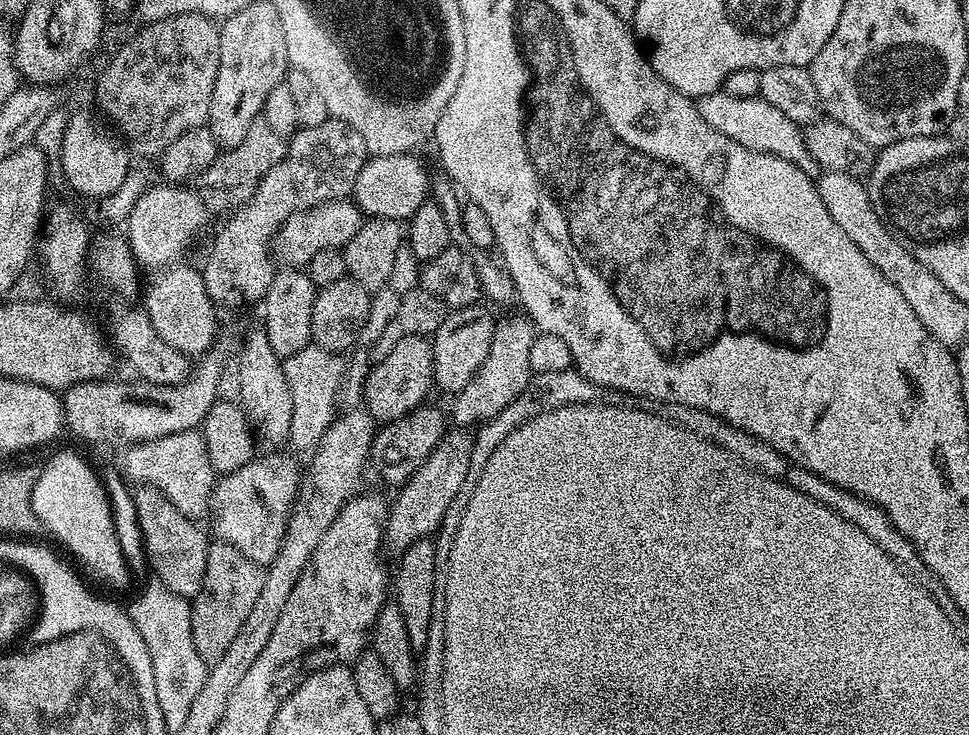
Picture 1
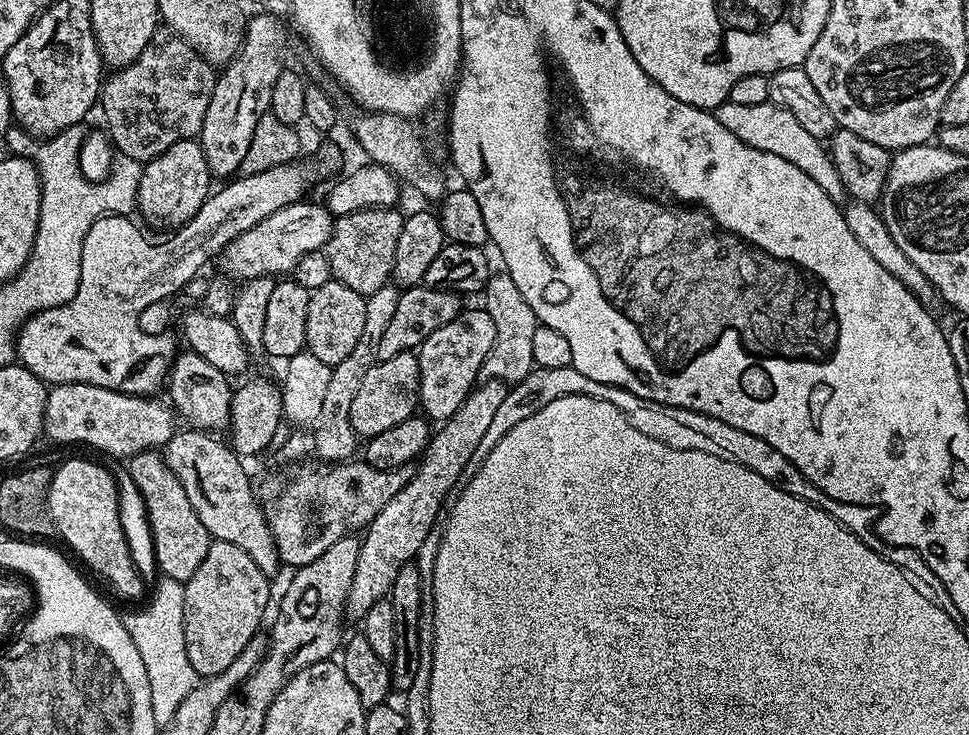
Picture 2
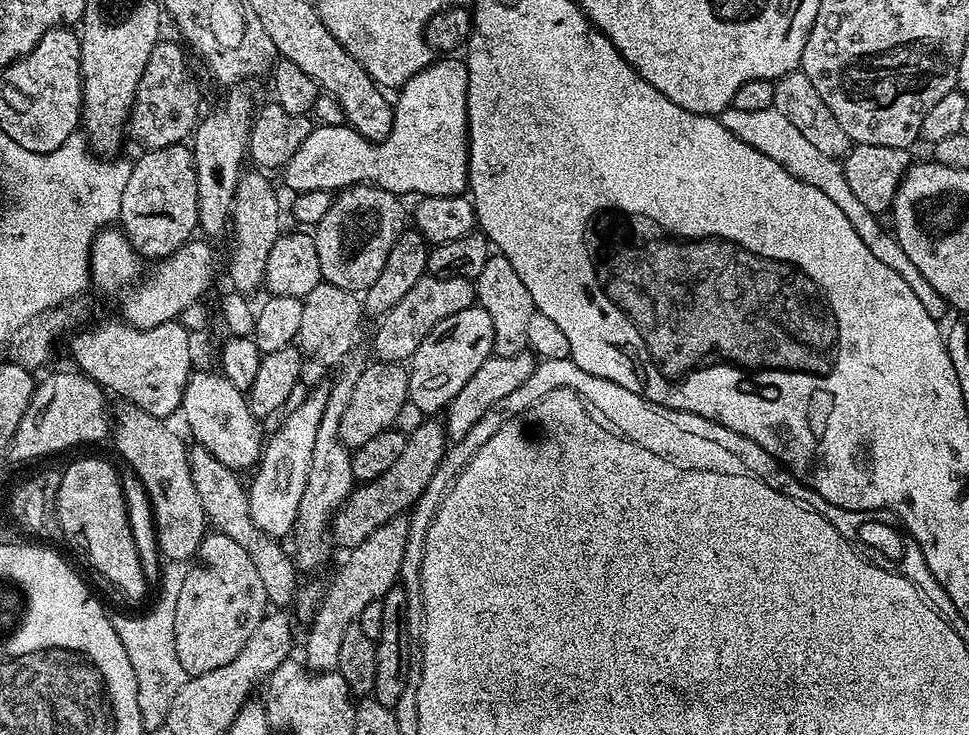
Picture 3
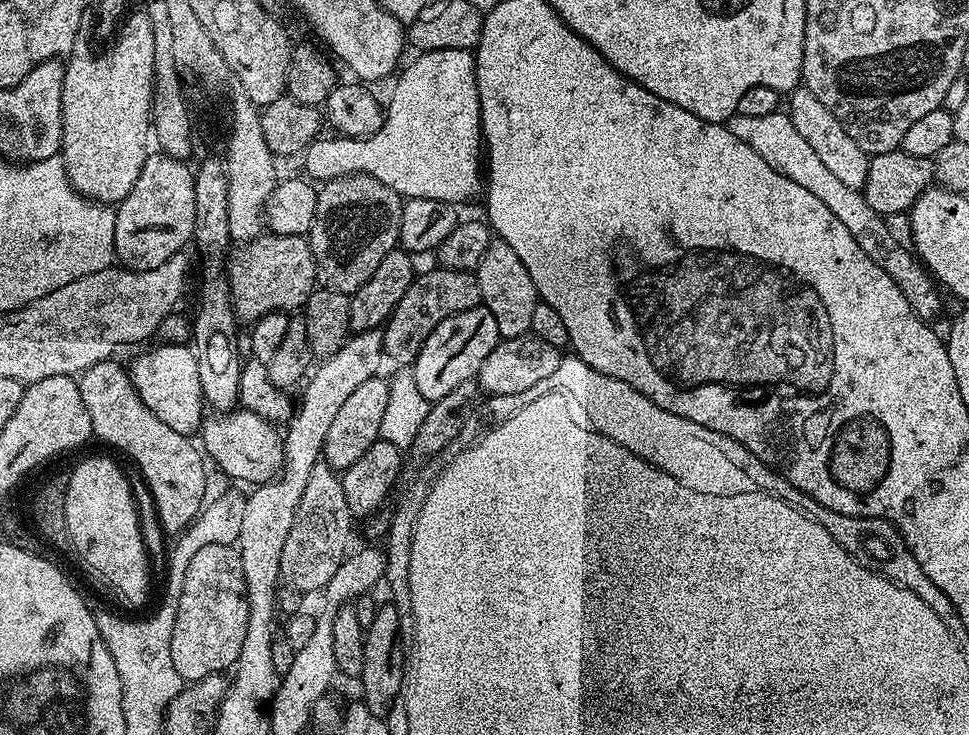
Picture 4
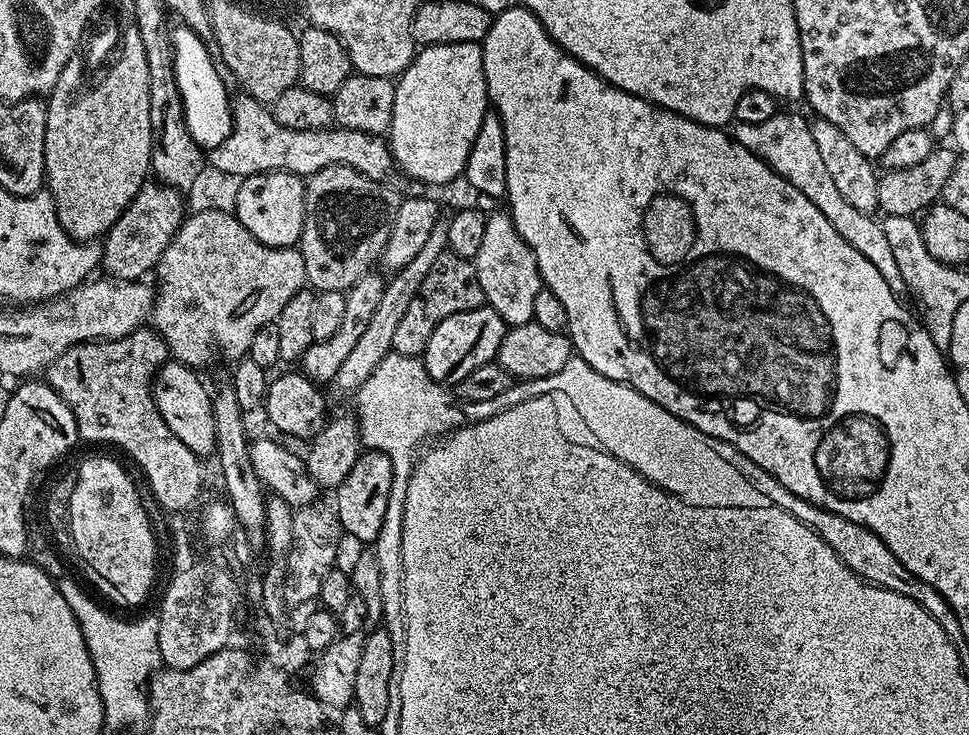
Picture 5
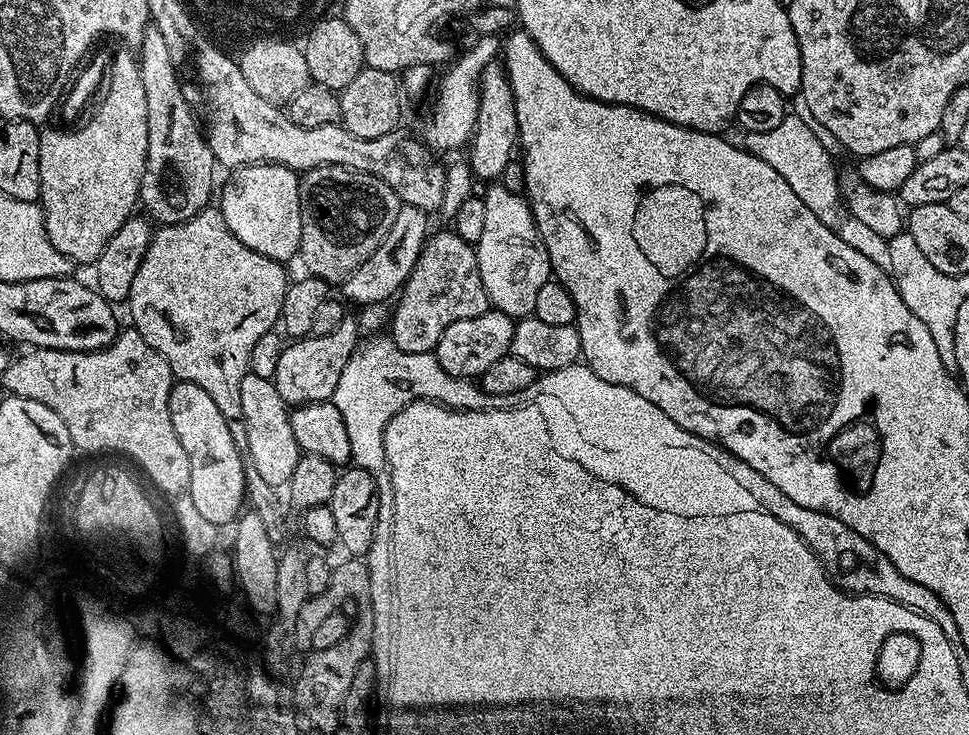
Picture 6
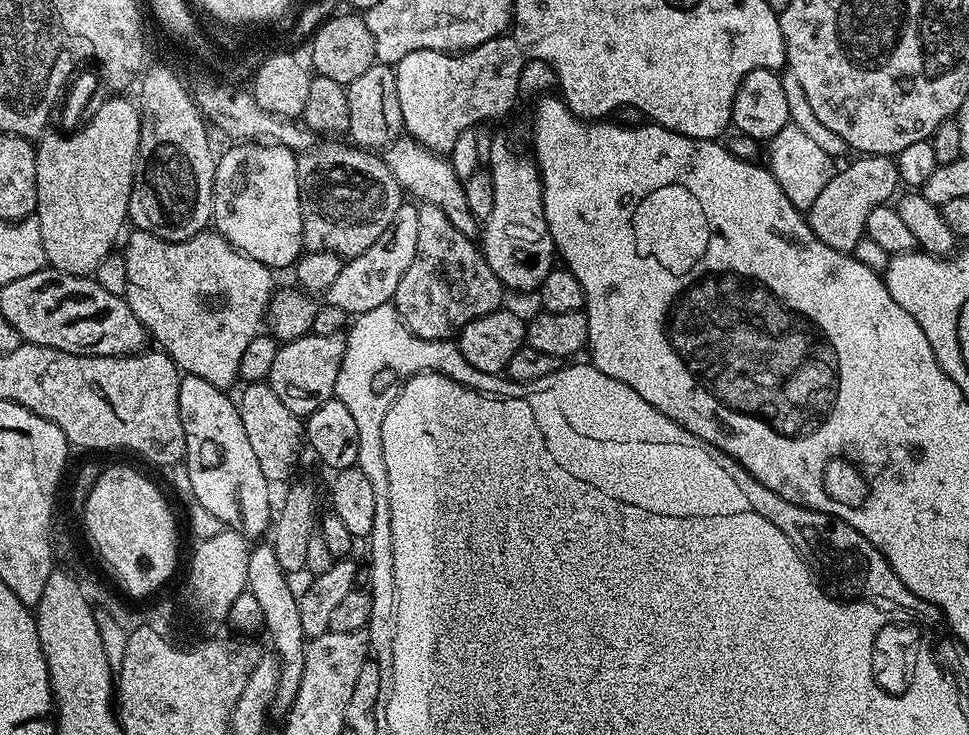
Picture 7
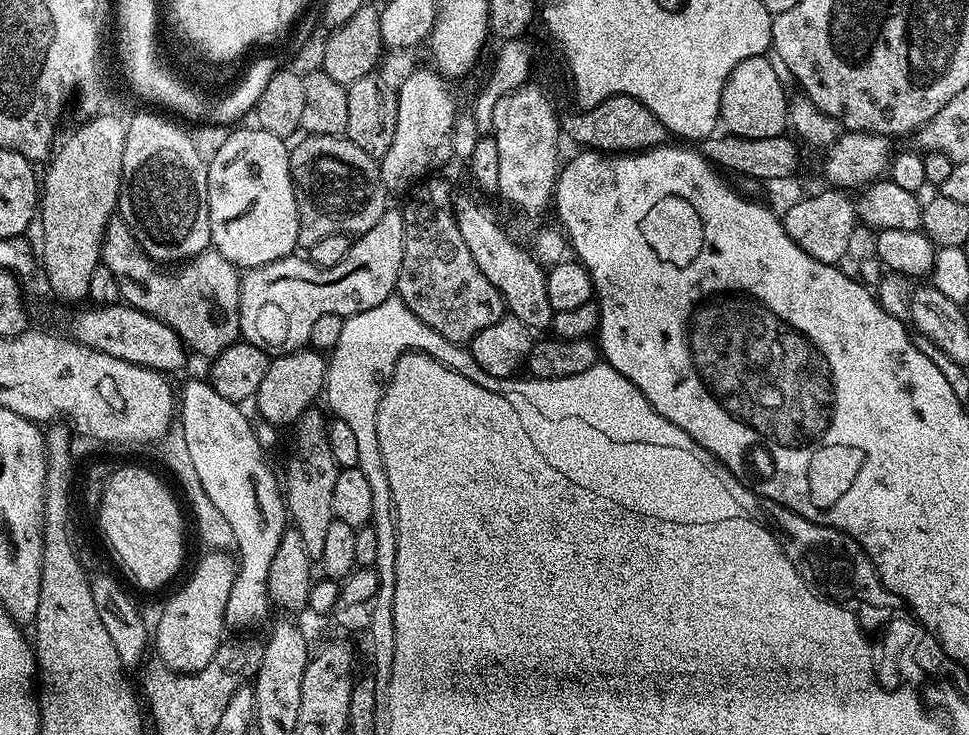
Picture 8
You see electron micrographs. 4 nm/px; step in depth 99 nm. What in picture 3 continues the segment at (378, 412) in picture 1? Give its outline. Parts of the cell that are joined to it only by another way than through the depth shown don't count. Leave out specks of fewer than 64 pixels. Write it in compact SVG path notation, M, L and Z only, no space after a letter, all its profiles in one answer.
M372 362L368 369L365 367L361 371L358 386L354 386L354 394L346 406L346 411L342 413L338 426L342 442L349 450L366 446L370 438L389 431L395 425L392 423L399 418L404 404L406 408L408 403L408 368L403 363Z

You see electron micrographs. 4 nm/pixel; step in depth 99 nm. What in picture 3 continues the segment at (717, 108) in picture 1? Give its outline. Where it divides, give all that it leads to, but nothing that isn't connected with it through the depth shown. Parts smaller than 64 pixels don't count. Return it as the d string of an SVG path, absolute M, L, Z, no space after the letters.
M729 106L719 113L718 119L722 126L726 126L726 130L730 130L730 134L734 134L734 138L742 138L746 146L754 146L754 150L766 154L766 158L774 158L778 166L785 168L794 178L806 182L806 186L822 190L822 194L826 194L826 198L830 198L830 202L837 204L838 210L846 214L850 226L858 230L858 238L862 238L862 242L870 246L870 254L874 254L874 258L879 258L884 265L890 266L890 270L894 270L894 274L898 274L898 278L902 278L902 282L906 282L906 286L914 290L914 295L918 297L918 302L922 302L930 318L937 322L943 321L943 316L950 312L950 305L942 298L942 294L938 294L938 290L934 290L934 286L930 286L930 282L926 282L926 278L922 278L922 274L918 274L918 266L914 266L914 262L906 258L906 250L902 250L895 235L876 221L879 220L877 213L866 210L866 206L858 202L858 197L850 191L850 182L846 182L843 163L837 157L821 154L799 132L798 126L794 126L794 122L790 122L790 118L786 118L786 114L782 114L777 108L734 110Z

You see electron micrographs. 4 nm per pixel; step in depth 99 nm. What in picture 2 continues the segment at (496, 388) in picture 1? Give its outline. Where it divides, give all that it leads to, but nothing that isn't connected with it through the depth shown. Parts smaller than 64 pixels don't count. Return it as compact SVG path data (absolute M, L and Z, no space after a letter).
M503 270L497 272L497 276L496 273L489 275L482 293L482 307L494 321L495 338L491 353L487 355L486 362L481 368L481 377L513 384L521 381L535 367L531 342L538 321L526 298L522 298L518 286L514 286L514 278L510 278Z

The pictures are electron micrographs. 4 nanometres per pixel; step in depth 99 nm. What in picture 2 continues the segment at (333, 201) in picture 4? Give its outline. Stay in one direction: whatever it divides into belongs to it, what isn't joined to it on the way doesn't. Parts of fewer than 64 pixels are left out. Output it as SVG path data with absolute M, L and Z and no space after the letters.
M395 207L367 208L335 217L326 245L333 280L342 282L342 286L350 286L350 290L358 290L358 294L366 298L392 280L394 249L398 246L398 234L402 234L405 217L403 211L396 211Z

